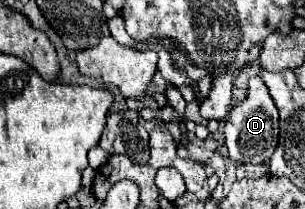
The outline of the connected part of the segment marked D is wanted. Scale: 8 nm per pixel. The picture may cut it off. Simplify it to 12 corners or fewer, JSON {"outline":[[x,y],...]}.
{"outline":[[254,76],[224,124],[228,156],[264,164],[278,144],[278,108]]}

